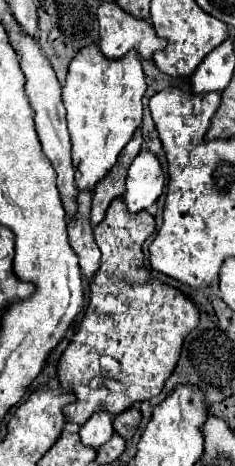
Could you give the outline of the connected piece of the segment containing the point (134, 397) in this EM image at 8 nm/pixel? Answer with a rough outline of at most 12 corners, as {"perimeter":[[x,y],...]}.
{"perimeter":[[136,130],[92,196],[102,252],[58,362],[64,418],[158,396],[198,308],[152,282],[120,198]]}

